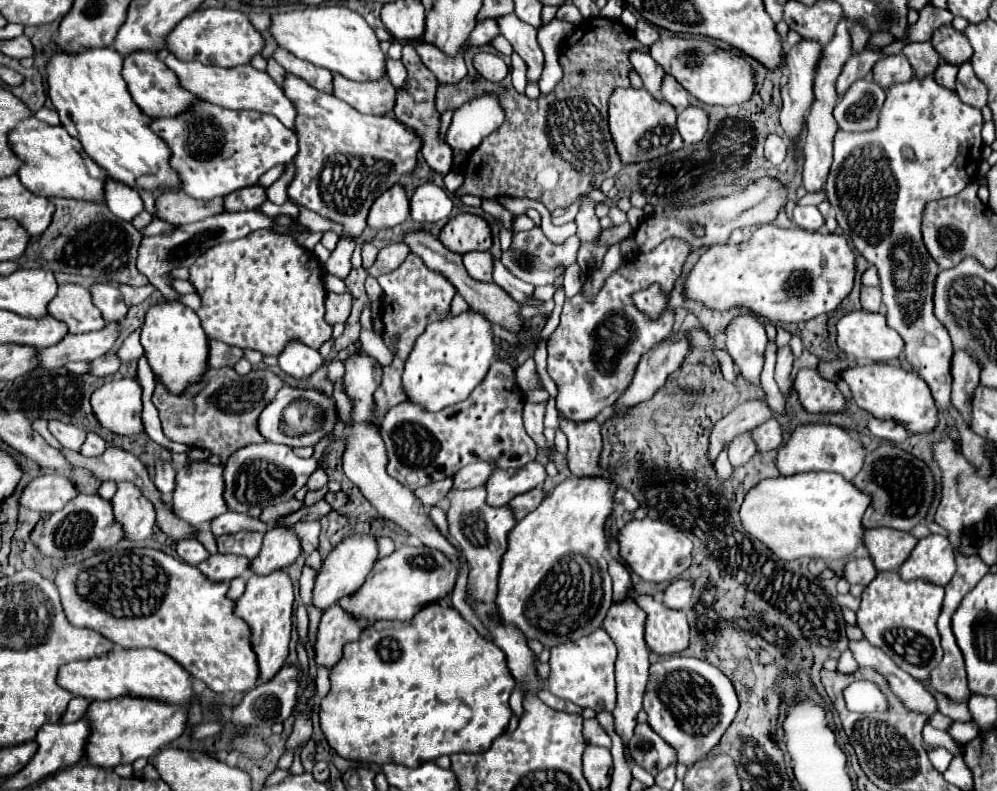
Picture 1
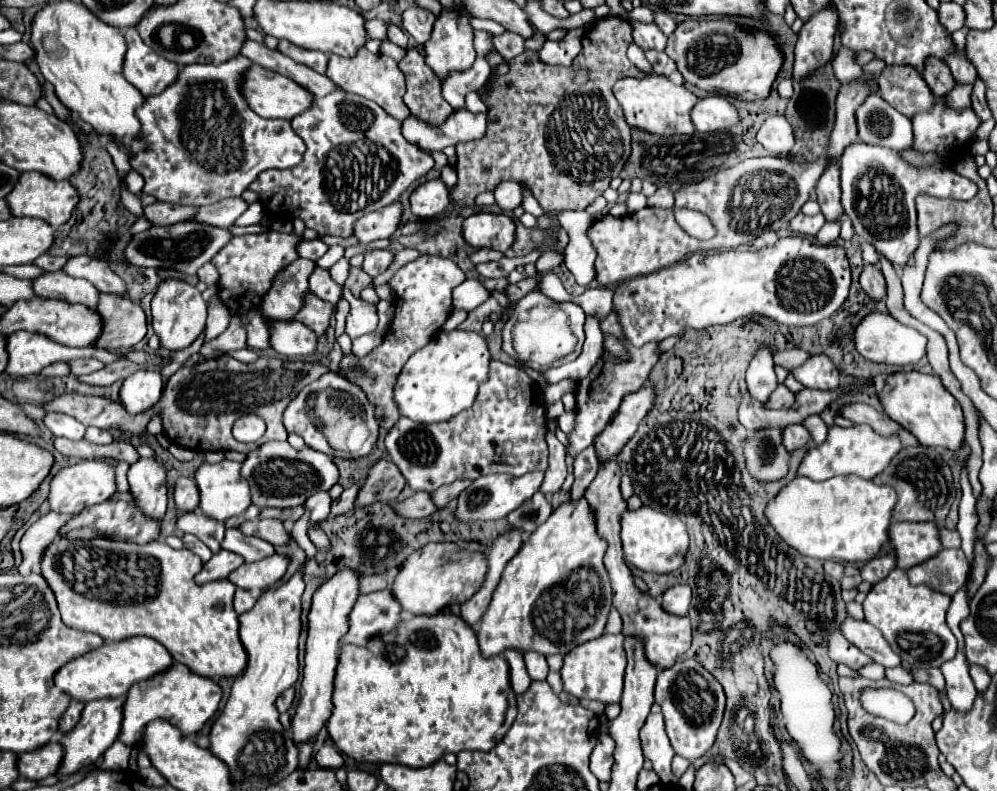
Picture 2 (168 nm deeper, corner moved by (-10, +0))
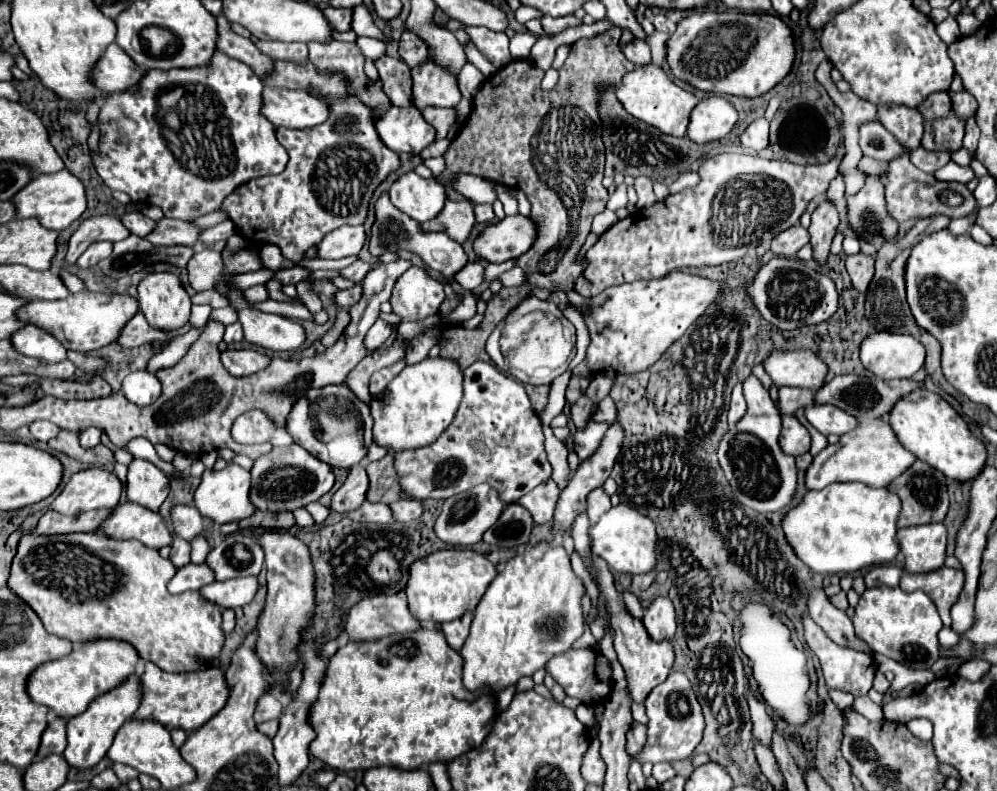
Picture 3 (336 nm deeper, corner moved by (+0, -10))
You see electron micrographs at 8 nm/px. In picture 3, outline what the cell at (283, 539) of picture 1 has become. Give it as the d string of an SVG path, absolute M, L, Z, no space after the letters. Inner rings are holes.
M233 578L225 582L213 582L199 590L199 594L207 600L217 604L221 610L225 608L241 608L249 604L257 592L257 578Z

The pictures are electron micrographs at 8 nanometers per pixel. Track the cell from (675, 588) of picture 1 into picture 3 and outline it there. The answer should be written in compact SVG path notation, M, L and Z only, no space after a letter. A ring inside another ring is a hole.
M657 598L651 602L649 608L645 608L645 616L643 616L643 626L649 632L649 636L655 642L663 642L663 640L671 640L677 628L675 622L675 608L671 604L669 598Z

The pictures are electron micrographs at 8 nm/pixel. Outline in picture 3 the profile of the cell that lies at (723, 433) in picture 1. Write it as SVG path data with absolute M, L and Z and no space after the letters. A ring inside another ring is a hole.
M779 388L779 412L795 414L797 410L813 404L815 392L801 388Z

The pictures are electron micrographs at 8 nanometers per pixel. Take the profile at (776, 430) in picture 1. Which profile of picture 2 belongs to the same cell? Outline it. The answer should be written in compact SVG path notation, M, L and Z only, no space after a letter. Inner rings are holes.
M793 424L793 426L787 426L783 430L783 446L787 450L795 450L795 448L801 448L809 442L809 432L801 426L801 424Z

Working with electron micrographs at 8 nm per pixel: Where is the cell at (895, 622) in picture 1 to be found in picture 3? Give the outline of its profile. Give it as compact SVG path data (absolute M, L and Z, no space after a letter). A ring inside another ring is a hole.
M867 588L853 616L855 634L871 646L875 654L883 654L907 668L927 670L933 662L939 660L939 640L937 632L943 628L943 622L937 614L933 600L925 592L903 592L901 588Z

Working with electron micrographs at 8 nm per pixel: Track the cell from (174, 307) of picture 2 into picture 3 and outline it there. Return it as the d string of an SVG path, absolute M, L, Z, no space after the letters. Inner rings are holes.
M153 272L139 282L139 304L153 328L175 330L187 324L191 298L171 272Z

